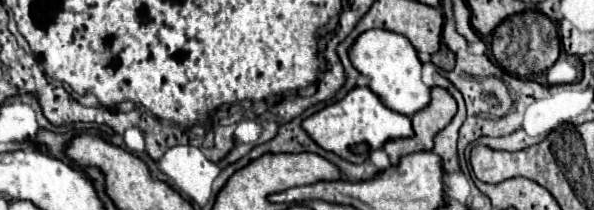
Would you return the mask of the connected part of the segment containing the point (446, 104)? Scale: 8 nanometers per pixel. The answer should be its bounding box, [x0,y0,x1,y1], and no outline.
[384,87,458,165]

